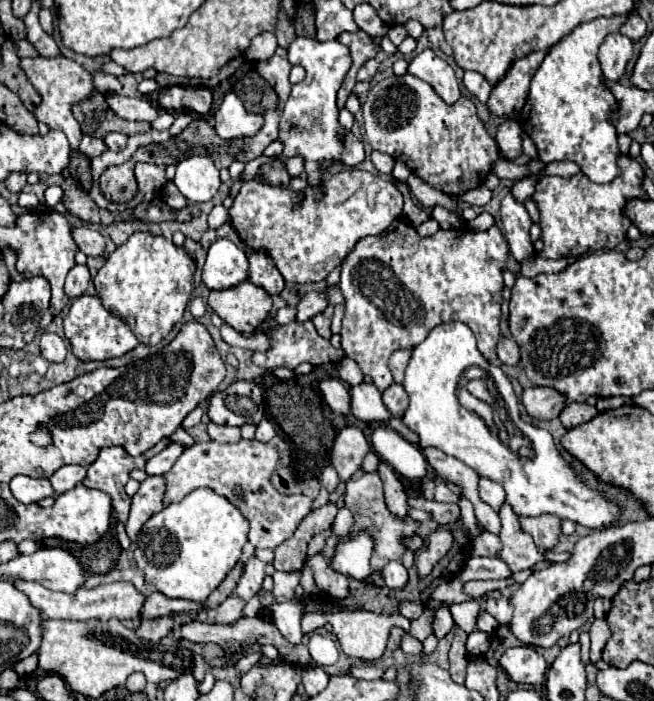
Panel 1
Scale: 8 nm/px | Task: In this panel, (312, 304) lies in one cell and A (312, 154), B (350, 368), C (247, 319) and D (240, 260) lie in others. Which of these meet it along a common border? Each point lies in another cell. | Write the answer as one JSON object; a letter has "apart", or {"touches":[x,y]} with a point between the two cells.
{"A":"apart","B":"apart","C":"apart","D":"apart"}

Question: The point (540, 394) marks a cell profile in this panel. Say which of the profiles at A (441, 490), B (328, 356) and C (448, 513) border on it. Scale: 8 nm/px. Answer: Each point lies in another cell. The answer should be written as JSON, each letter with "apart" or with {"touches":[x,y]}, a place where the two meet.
{"A":"apart","B":"apart","C":"apart"}

